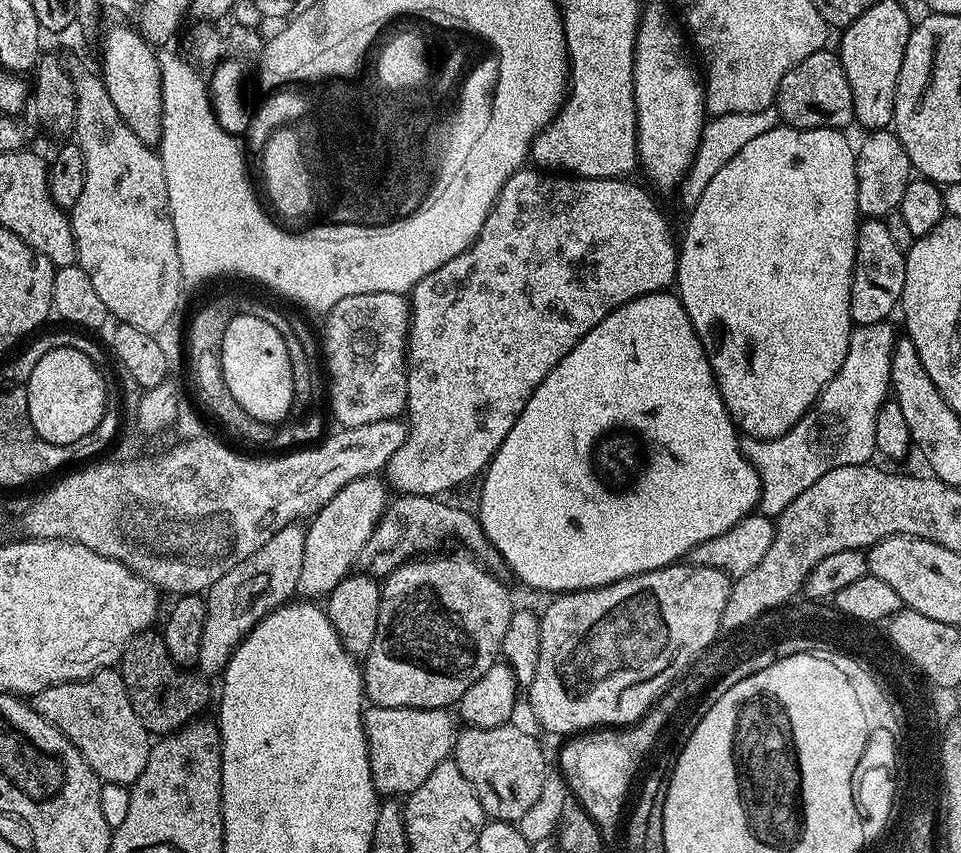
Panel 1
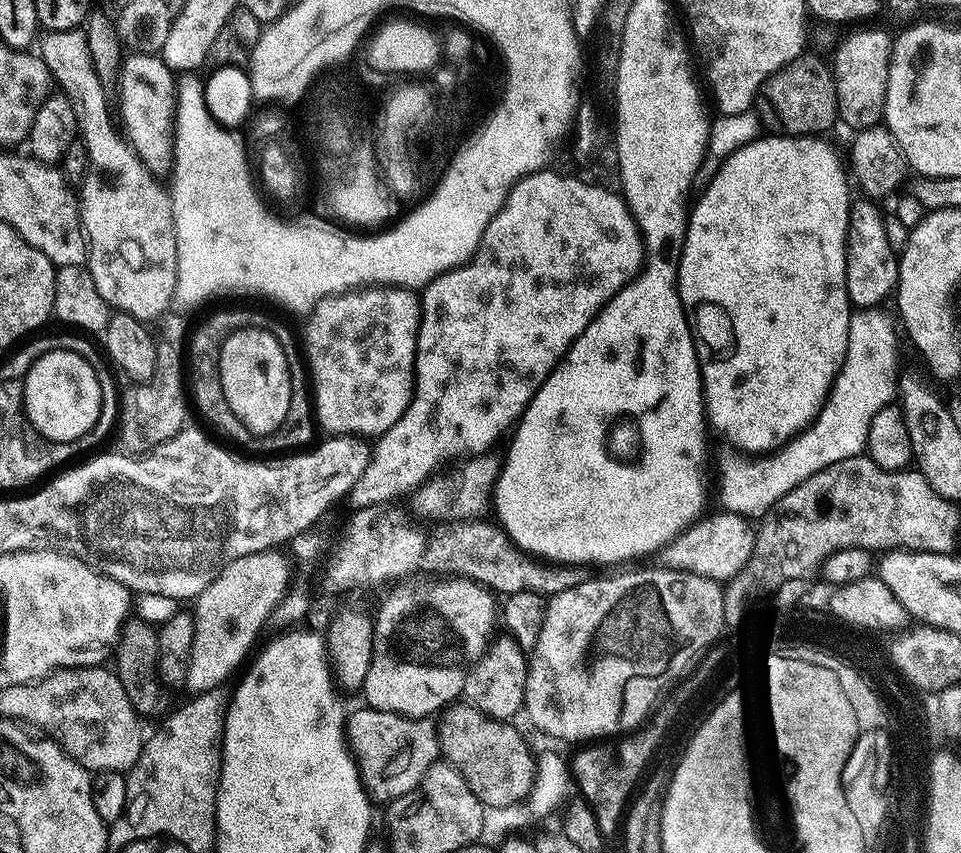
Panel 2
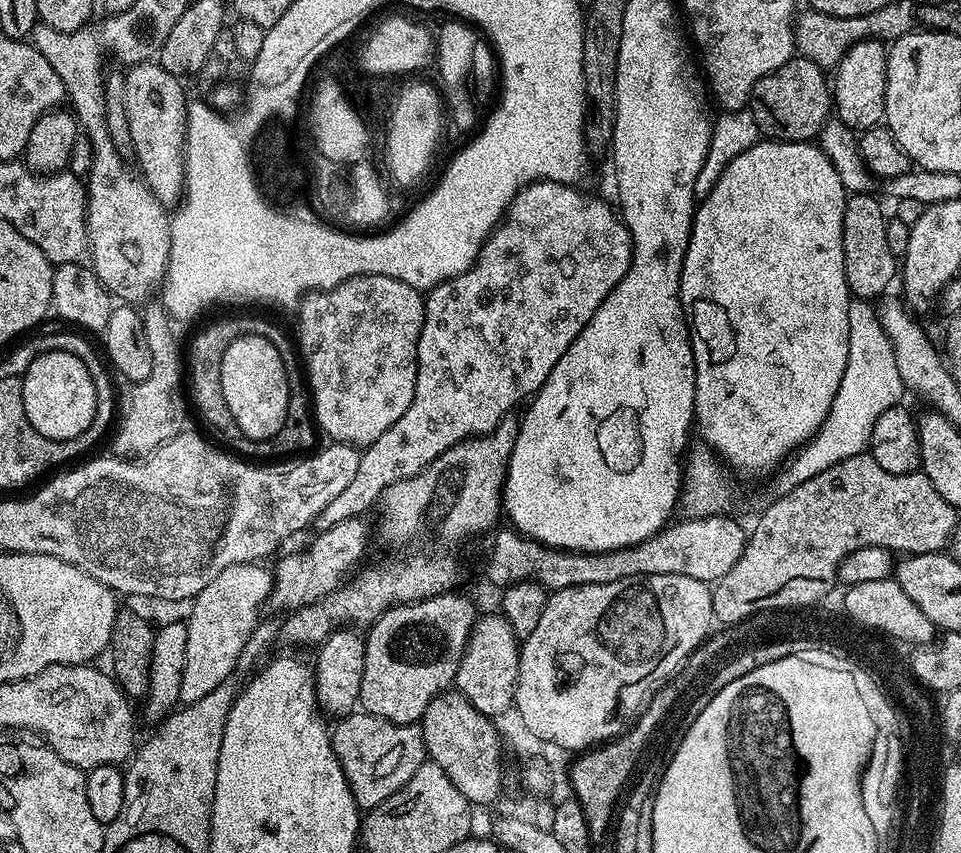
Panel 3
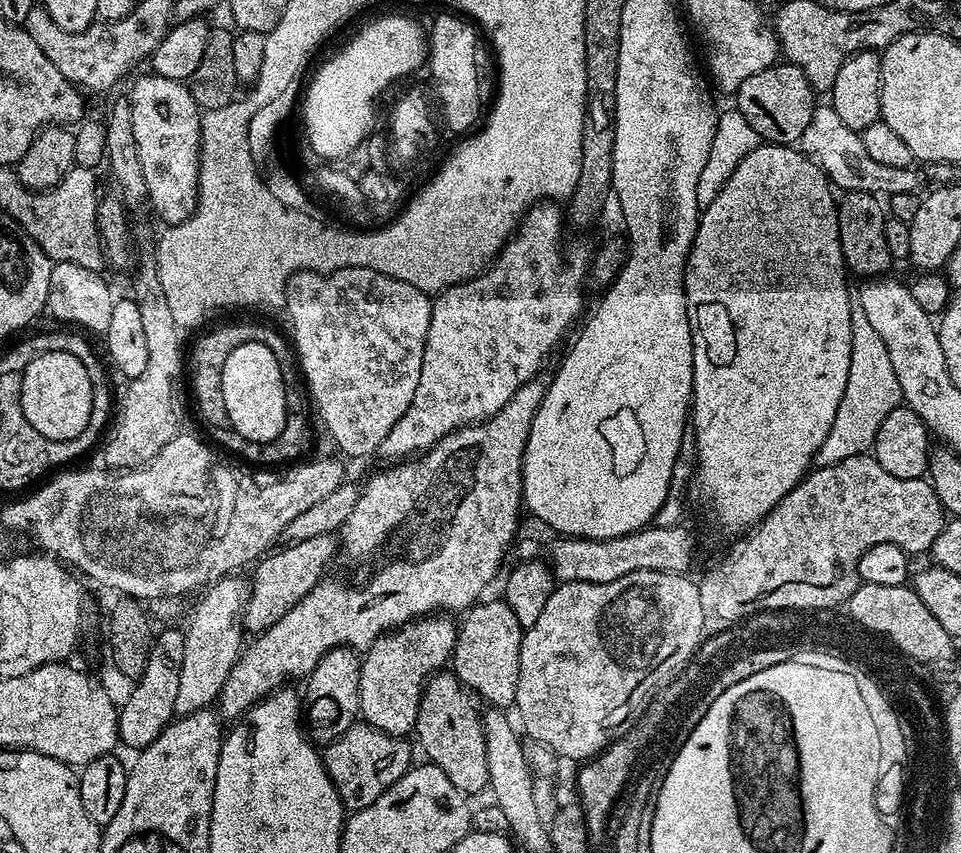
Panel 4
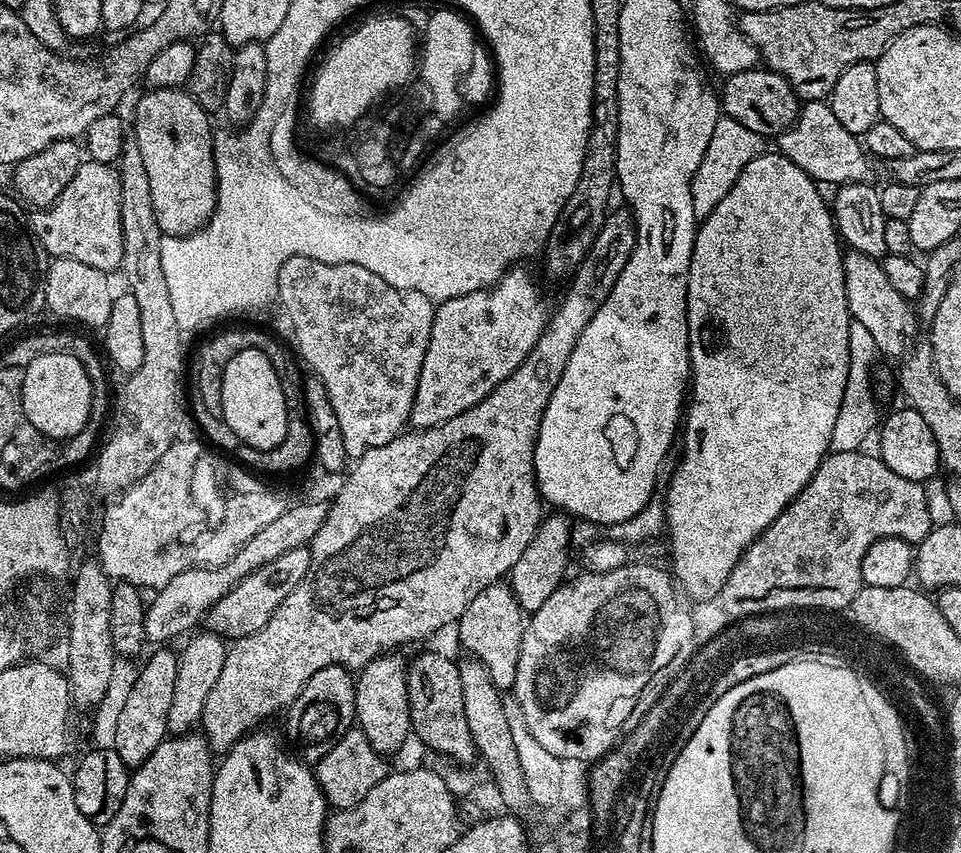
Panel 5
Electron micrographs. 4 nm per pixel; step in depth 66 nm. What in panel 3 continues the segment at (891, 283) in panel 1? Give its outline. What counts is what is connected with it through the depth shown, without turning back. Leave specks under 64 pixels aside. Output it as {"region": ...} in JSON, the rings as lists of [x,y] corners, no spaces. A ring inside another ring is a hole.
{"region":[[[852,194],[844,202],[842,222],[842,250],[844,251],[844,273],[849,293],[853,297],[883,297],[888,283],[898,276],[898,256],[892,253],[888,241],[888,224],[884,221],[884,208],[872,194]]]}

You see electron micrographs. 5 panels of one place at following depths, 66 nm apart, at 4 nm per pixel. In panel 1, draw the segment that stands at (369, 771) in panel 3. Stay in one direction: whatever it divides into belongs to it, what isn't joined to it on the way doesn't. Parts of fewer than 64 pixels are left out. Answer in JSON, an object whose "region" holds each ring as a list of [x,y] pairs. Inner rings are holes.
{"region":[[[372,704],[364,710],[364,733],[368,743],[370,774],[377,793],[400,798],[418,790],[438,762],[449,759],[454,748],[452,720],[448,708],[399,708]]]}

